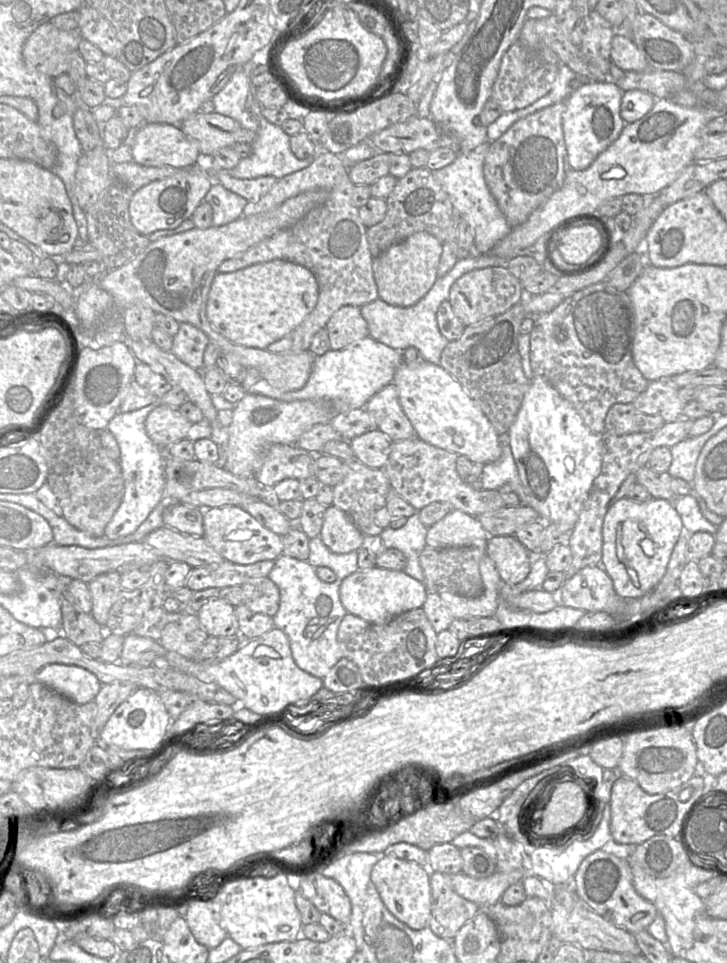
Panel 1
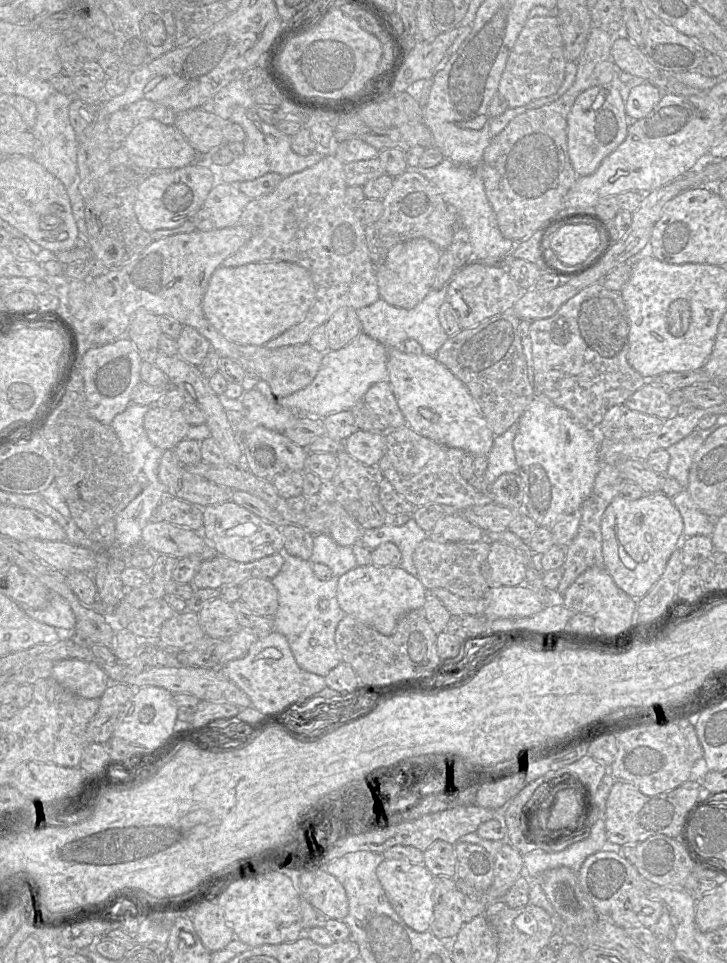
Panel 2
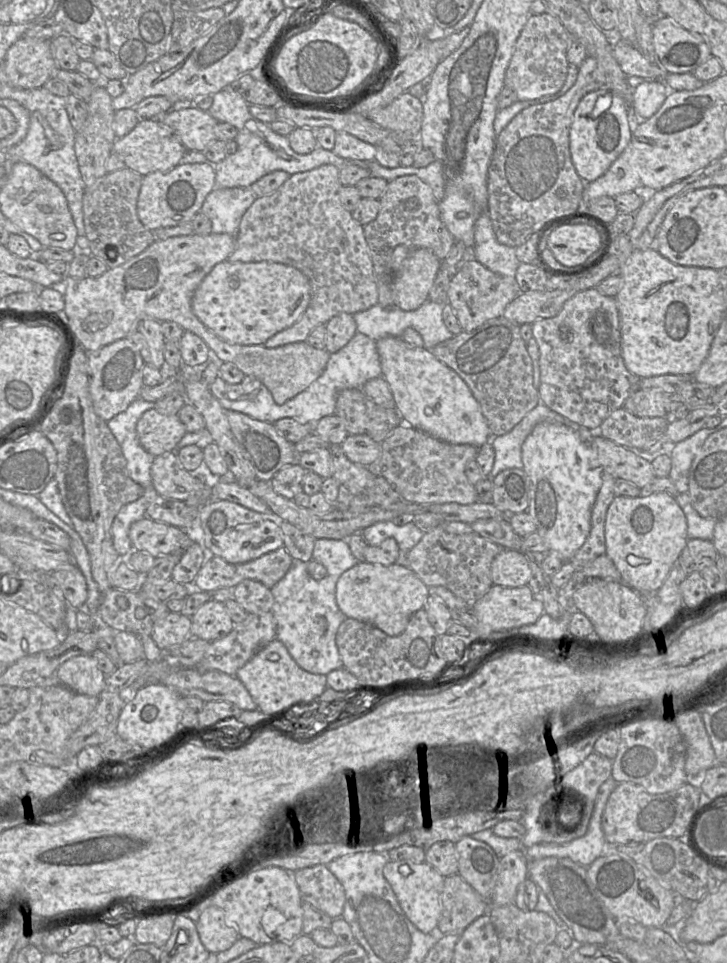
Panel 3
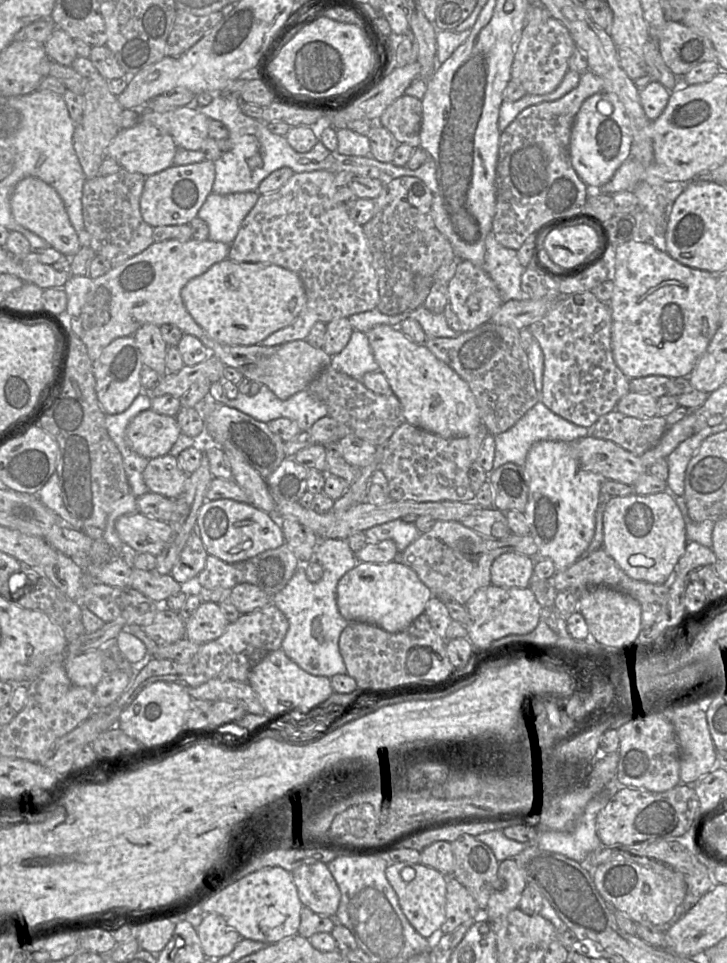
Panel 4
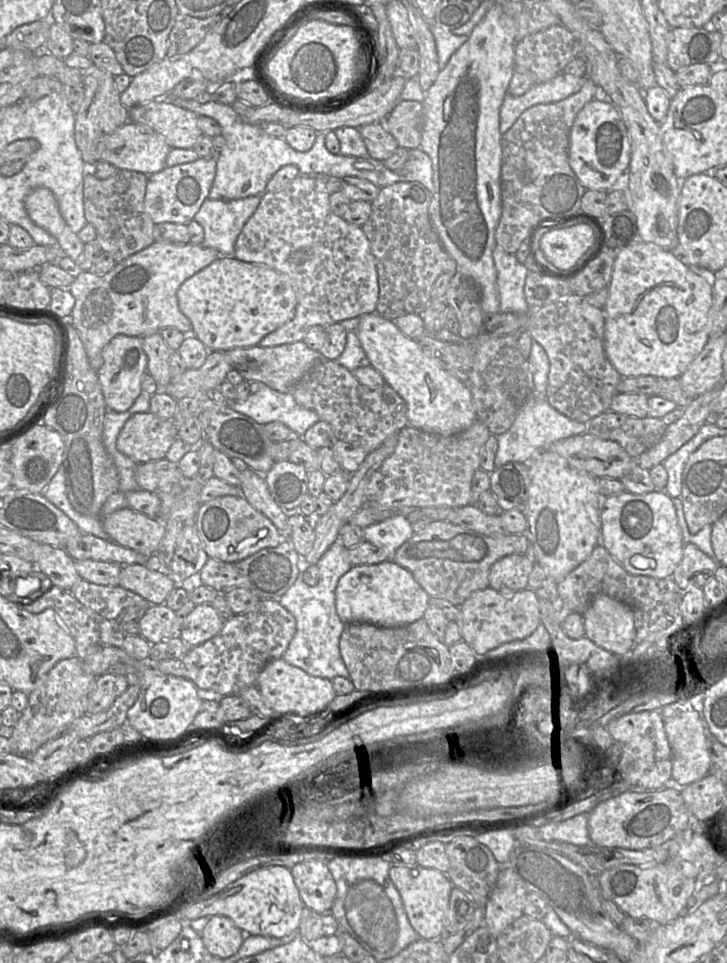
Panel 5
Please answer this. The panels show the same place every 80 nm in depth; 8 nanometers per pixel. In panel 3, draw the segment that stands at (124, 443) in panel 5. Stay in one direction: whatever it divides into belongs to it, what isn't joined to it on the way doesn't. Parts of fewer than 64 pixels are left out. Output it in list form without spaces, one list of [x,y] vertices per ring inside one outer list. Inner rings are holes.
[[[156,408],[146,410],[136,424],[140,445],[155,457],[165,452],[176,452],[186,432],[178,415],[163,414]]]

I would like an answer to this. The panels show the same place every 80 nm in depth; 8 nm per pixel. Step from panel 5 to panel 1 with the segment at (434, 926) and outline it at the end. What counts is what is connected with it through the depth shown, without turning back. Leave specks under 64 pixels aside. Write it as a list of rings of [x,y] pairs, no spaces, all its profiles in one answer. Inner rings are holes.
[[[379,855],[379,861],[373,866],[371,880],[384,905],[402,923],[413,930],[428,926],[431,912],[430,870],[415,862],[396,857]]]

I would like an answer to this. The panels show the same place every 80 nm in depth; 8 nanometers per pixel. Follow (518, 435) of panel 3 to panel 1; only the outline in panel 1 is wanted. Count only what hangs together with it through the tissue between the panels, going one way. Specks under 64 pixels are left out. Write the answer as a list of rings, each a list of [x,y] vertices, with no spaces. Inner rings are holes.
[[[508,432],[499,435],[499,443],[502,448],[500,458],[495,462],[484,465],[481,476],[483,490],[498,490],[506,483],[520,482]]]

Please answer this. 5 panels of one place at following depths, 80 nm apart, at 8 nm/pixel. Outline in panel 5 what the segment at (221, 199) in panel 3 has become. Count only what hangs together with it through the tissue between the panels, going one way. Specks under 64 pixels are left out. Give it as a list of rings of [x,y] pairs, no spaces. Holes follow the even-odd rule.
[[[261,195],[234,200],[206,198],[193,218],[204,229],[202,245],[217,250],[221,257],[233,257],[236,240],[260,200]]]

